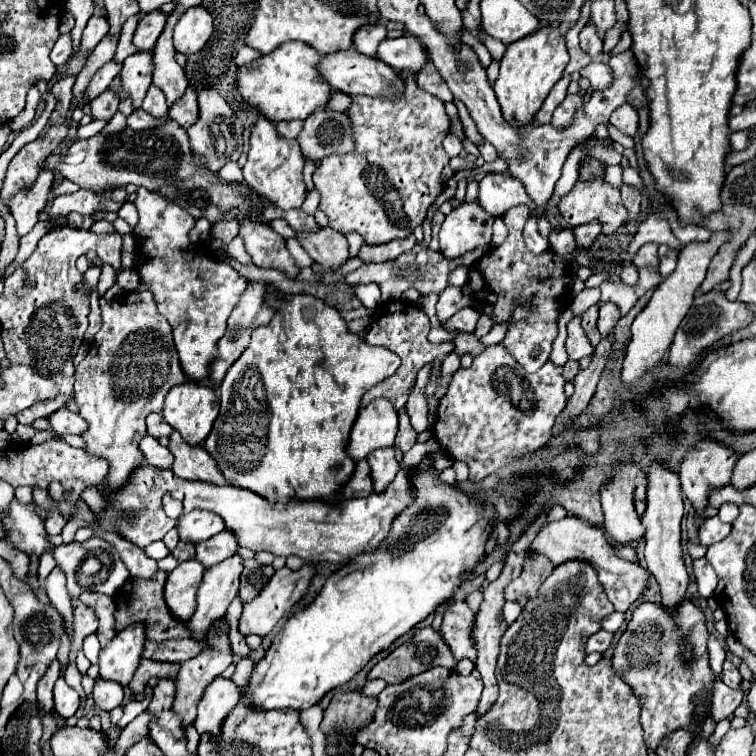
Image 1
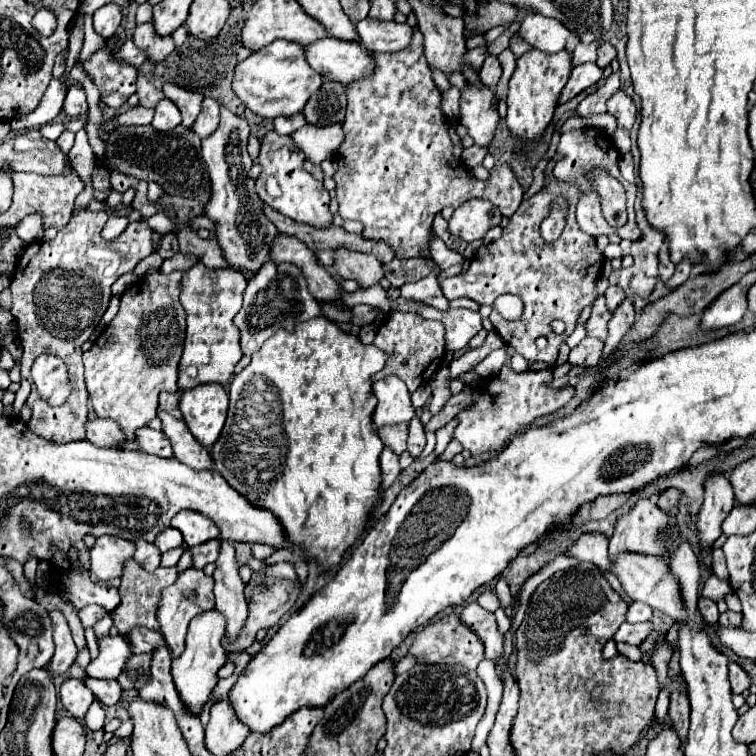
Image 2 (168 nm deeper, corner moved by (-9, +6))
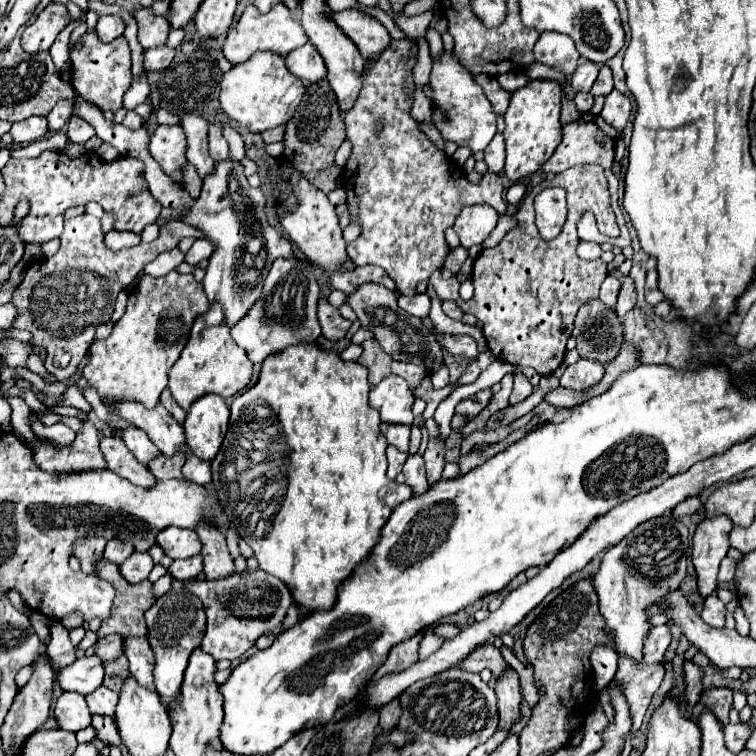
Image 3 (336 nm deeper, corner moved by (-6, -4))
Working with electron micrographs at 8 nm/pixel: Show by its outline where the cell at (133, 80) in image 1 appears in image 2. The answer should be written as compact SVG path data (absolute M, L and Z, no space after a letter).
M151 22L141 24L141 26L135 28L133 42L135 42L135 46L137 46L139 50L143 50L143 52L147 54L147 58L149 58L151 62L161 62L161 60L165 60L169 54L173 54L173 50L175 50L173 38L171 38L171 36L167 36L167 38L157 36Z

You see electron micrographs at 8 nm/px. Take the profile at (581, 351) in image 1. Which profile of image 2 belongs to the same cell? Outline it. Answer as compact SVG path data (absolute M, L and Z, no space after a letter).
M585 336L579 346L575 346L569 354L569 364L573 366L597 366L601 360L601 352L603 352L603 342L591 336Z

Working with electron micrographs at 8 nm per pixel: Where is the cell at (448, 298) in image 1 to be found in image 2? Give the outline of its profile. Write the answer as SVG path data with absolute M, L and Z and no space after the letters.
M427 276L415 284L405 284L401 288L401 296L407 300L429 304L437 310L449 310L449 300L443 296L441 286L437 284L435 276Z

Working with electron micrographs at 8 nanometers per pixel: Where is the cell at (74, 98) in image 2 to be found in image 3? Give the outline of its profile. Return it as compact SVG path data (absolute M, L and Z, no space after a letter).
M72 116L70 122L68 122L68 132L66 132L66 136L68 136L68 142L86 144L86 142L94 136L94 128L92 128L88 122L84 122L82 118Z

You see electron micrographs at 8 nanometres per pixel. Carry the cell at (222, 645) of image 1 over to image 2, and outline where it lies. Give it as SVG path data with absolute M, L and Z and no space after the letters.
M221 540L221 552L215 564L215 608L227 616L227 640L235 642L247 622L249 608L243 594L245 584L239 578L239 566L235 562L235 550L229 542Z

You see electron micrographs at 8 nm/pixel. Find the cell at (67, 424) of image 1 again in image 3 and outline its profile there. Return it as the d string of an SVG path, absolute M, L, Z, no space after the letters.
M118 436L102 438L100 448L108 462L108 470L116 472L118 476L130 480L136 486L142 486L142 488L154 486L156 478L152 476L152 472L148 472L148 468L132 456L132 452L122 444L122 440Z

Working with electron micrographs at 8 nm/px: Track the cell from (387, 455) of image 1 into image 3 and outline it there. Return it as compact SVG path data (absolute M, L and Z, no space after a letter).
M380 424L382 434L386 436L388 444L396 446L398 450L406 452L408 450L408 440L410 440L410 426L402 426L402 424Z

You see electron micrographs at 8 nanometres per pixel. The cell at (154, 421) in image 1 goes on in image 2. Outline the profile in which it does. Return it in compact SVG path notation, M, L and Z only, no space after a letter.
M163 392L163 394L159 396L159 408L165 410L165 412L169 412L169 414L173 414L175 418L181 418L181 412L179 412L177 402L179 402L179 396L177 396L177 394Z

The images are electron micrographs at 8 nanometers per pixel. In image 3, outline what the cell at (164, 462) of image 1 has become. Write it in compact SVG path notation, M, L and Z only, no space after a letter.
M128 424L126 428L122 428L122 440L126 444L126 448L142 462L148 464L150 460L154 460L160 452L158 448L150 442L150 438L146 436L146 432L142 432L140 428Z

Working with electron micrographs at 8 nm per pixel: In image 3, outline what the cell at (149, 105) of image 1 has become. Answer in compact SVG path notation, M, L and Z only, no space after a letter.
M158 126L150 138L150 146L148 146L152 158L160 164L160 168L164 170L166 176L172 178L174 184L182 184L182 172L186 170L186 136L182 132L180 126Z

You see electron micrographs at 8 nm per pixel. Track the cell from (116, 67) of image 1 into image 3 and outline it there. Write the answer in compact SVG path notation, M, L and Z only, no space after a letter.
M166 44L162 48L144 50L144 68L146 70L162 70L170 64L172 58L174 58L174 48L168 48Z

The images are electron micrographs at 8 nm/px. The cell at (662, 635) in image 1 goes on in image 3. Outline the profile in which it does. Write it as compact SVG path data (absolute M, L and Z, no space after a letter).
M708 596L704 600L704 610L702 610L702 620L712 626L712 628L722 628L724 626L724 618L726 618L726 604L716 596Z

